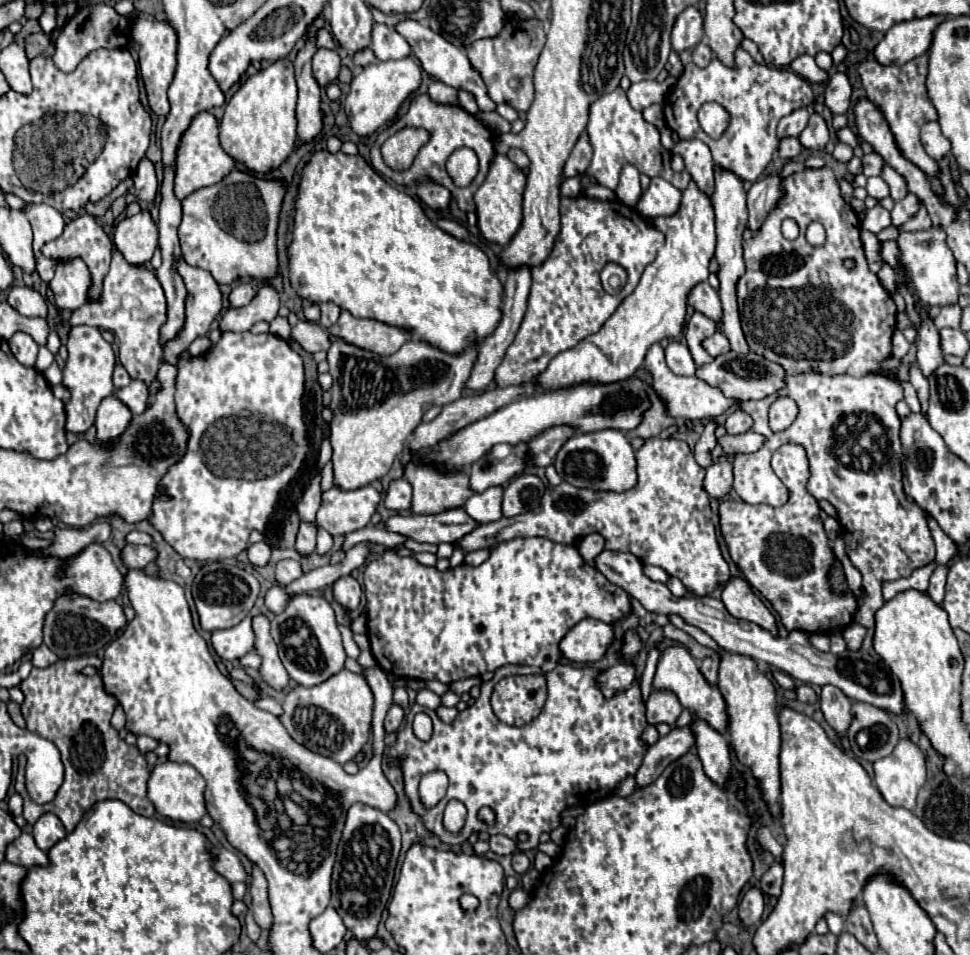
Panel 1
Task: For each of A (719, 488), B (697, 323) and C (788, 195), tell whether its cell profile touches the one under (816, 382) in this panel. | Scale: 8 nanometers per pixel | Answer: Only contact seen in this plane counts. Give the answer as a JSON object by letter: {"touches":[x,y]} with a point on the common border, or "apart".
{"A":{"touches":[733,475]},"B":"apart","C":{"touches":[832,374]}}

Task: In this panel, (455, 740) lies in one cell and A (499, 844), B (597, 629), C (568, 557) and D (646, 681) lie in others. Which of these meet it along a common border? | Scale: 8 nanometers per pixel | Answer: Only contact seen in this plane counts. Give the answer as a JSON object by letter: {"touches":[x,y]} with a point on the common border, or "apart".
{"A":{"touches":[508,837]},"B":{"touches":[576,663]},"C":{"touches":[519,664]},"D":{"touches":[640,693]}}

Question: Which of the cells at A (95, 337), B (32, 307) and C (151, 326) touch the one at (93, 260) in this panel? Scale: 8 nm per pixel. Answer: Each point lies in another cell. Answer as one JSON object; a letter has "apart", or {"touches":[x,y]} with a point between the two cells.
{"A":"apart","B":"apart","C":{"touches":[103,279]}}

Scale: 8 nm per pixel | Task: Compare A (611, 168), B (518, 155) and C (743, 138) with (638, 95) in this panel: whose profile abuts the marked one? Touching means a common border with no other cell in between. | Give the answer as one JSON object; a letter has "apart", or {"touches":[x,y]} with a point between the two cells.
{"A":{"touches":[630,104]},"B":"apart","C":{"touches":[670,91]}}

